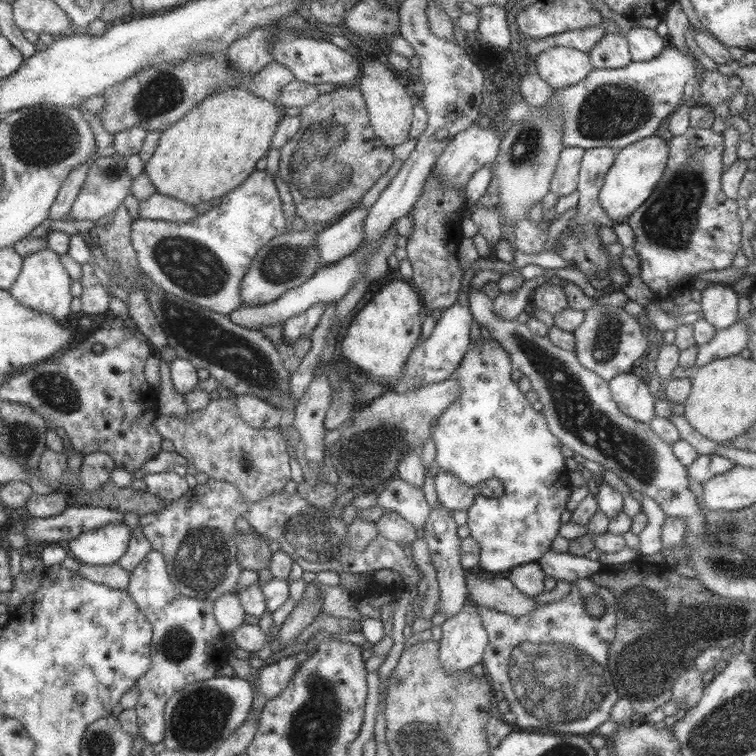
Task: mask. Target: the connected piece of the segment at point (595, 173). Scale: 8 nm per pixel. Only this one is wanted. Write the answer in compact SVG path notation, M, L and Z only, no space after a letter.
M607 146L584 150L578 170L576 214L568 222L575 221L582 226L585 221L593 221L602 227L612 226L611 220L599 206L598 192L605 173L613 164L617 150Z

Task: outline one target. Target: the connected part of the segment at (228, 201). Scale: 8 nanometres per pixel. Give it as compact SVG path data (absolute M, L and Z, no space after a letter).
M255 169L247 175L247 178L245 178L237 188L231 189L227 194L221 196L218 201L212 203L211 207L209 207L209 211L199 213L199 215L195 215L195 217L189 219L187 222L171 222L161 219L151 220L141 217L133 219L130 225L130 242L136 257L137 268L139 268L160 291L175 296L177 299L187 300L200 308L207 308L218 314L229 315L233 310L236 310L240 306L239 286L241 285L241 278L247 273L259 248L262 248L267 242L271 242L275 236L285 233L285 228L287 226L286 222L286 216L283 213L283 208L281 208L281 200L279 199L279 195L277 195L277 188L273 183L271 174L265 170Z

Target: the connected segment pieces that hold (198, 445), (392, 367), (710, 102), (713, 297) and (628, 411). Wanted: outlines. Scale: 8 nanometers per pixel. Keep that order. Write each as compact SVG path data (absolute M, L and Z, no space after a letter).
M231 395L231 399L211 399L207 406L189 411L181 419L158 415L152 425L161 438L173 443L173 450L185 457L196 472L203 472L213 480L231 482L239 490L241 498L257 502L283 490L291 480L289 456L279 425L260 429L247 426L238 415L235 398Z
M391 280L371 296L347 325L345 336L339 342L341 359L365 376L392 382L398 378L407 355L419 342L422 319L420 297L408 280Z
M703 69L699 76L694 102L709 110L714 110L715 106L723 100L729 100L743 85L737 75L726 76L717 70L709 72Z
M709 284L701 290L701 311L705 319L717 330L737 321L737 294L725 284Z
M632 373L617 374L607 385L611 398L623 414L637 422L649 423L653 418L653 385L647 385Z

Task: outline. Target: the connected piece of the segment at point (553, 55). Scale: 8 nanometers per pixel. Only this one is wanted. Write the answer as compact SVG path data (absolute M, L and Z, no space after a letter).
M564 46L540 52L534 58L534 66L537 75L552 89L571 86L583 80L592 69L588 53Z

